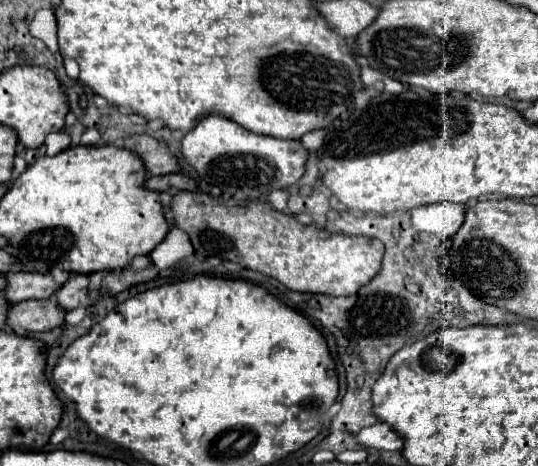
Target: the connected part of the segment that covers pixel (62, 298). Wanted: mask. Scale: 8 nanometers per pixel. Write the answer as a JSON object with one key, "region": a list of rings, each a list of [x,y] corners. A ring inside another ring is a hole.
{"region":[[[71,276],[61,286],[61,290],[57,290],[57,294],[55,294],[57,306],[67,312],[73,308],[79,308],[79,306],[85,306],[85,308],[91,306],[89,296],[87,296],[87,284],[89,284],[87,276]]]}

